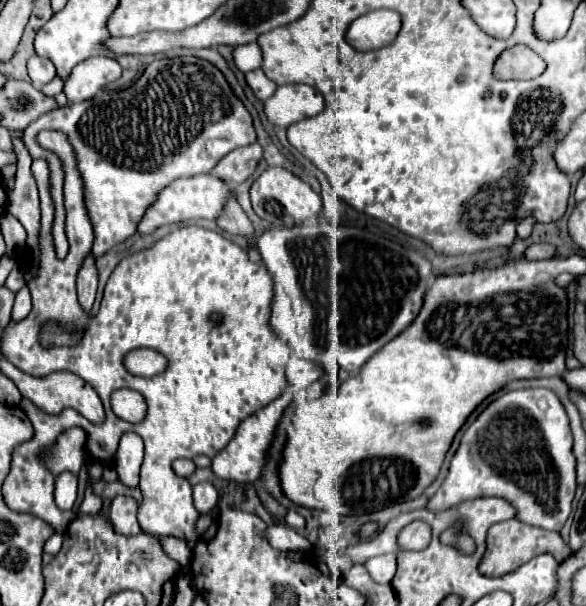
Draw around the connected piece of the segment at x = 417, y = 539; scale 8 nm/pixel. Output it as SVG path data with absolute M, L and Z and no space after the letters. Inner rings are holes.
M412 522L400 532L398 542L404 550L424 550L430 544L430 526L426 522Z

